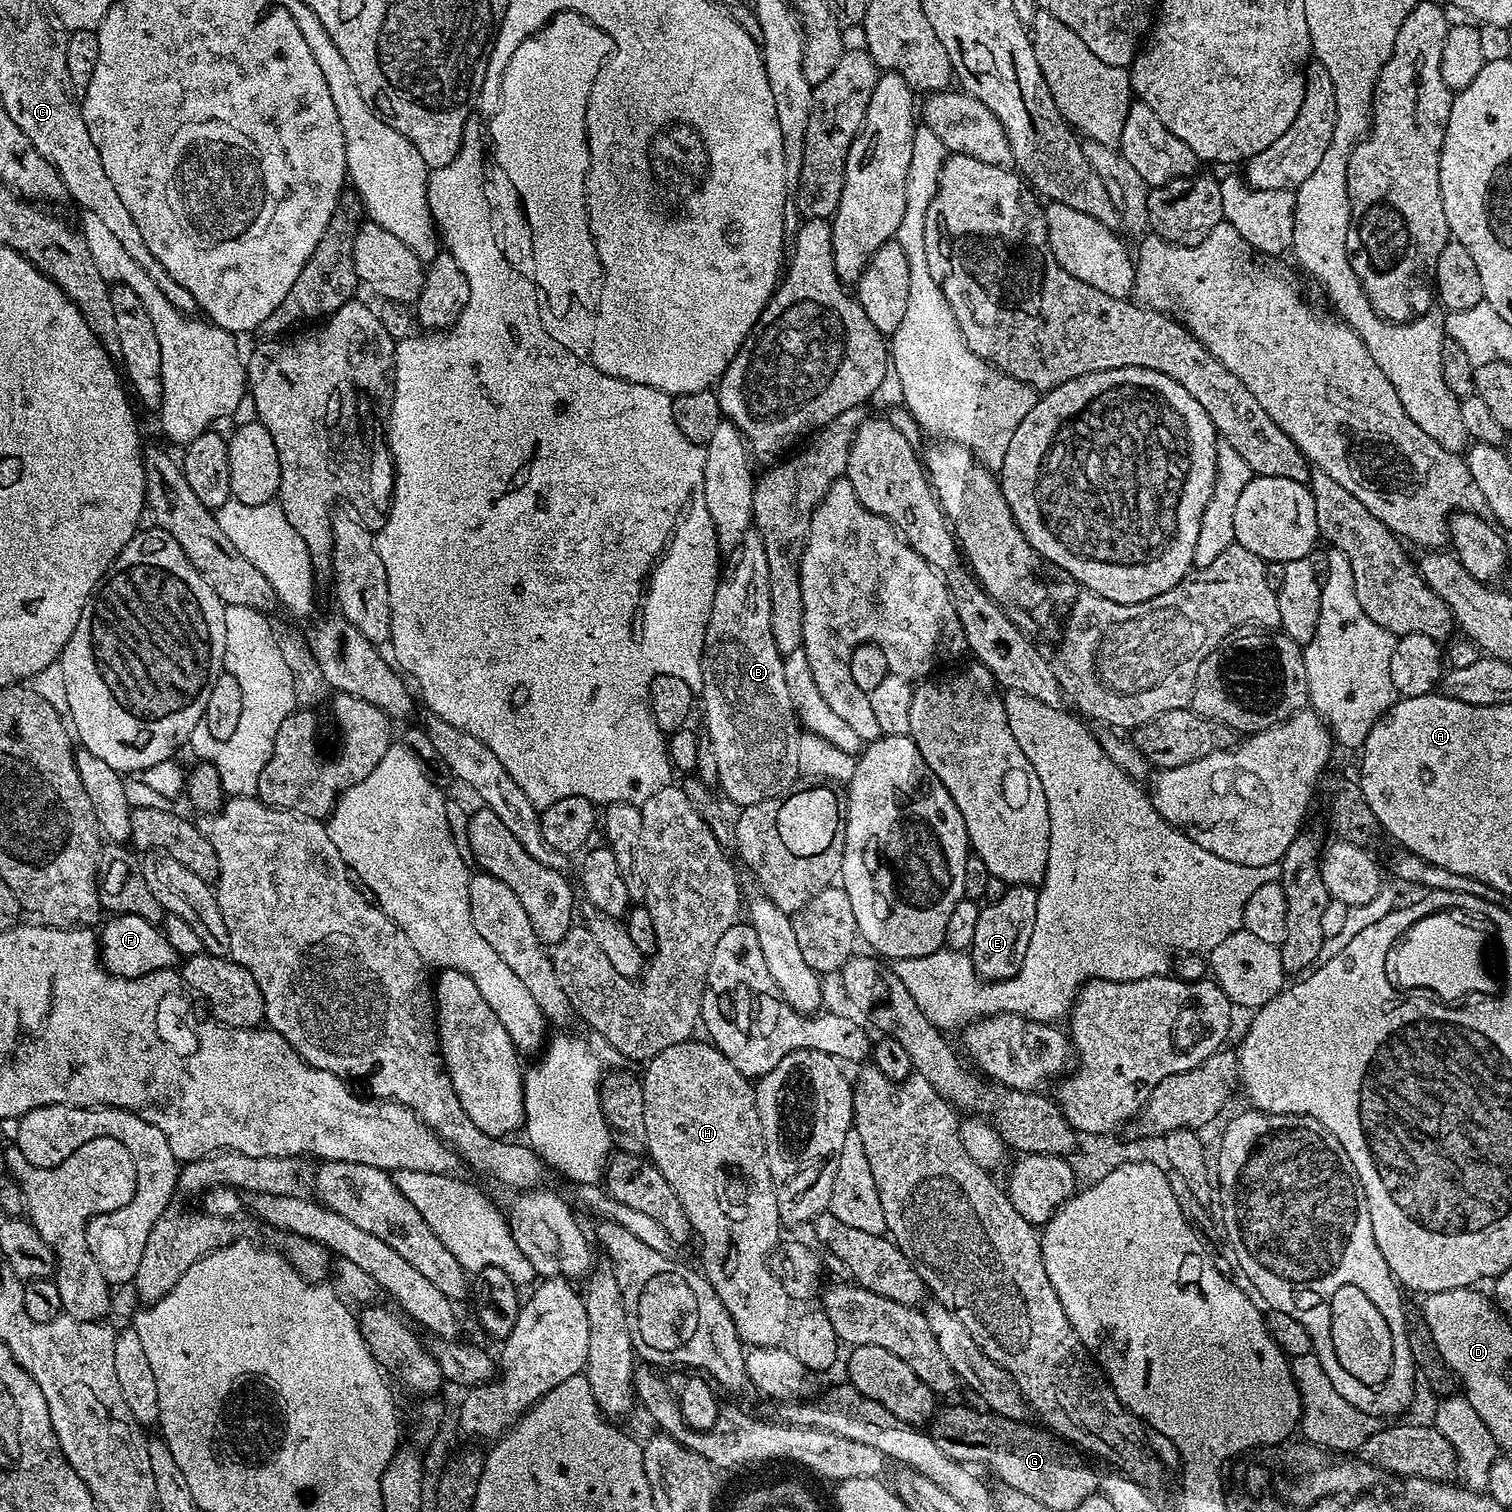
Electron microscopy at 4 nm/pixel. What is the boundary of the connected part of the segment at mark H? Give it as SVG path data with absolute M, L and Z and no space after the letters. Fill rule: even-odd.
M697 1039L685 1040L682 1043L675 1043L660 1051L654 1059L647 1061L644 1076L641 1077L641 1088L643 1090L643 1117L646 1123L647 1142L645 1149L651 1163L659 1170L664 1178L675 1190L676 1196L682 1202L683 1209L686 1210L688 1221L691 1222L693 1235L700 1240L700 1256L702 1258L702 1274L707 1277L714 1294L726 1306L730 1318L734 1322L736 1332L740 1335L741 1341L745 1345L753 1348L778 1348L781 1347L790 1336L790 1329L794 1324L792 1312L792 1300L786 1294L786 1287L776 1276L771 1266L771 1257L779 1247L781 1238L780 1231L780 1211L778 1210L777 1195L774 1194L773 1179L770 1177L769 1162L766 1158L765 1140L762 1134L761 1119L758 1118L756 1092L753 1083L741 1074L724 1052L720 1052L715 1045Z

